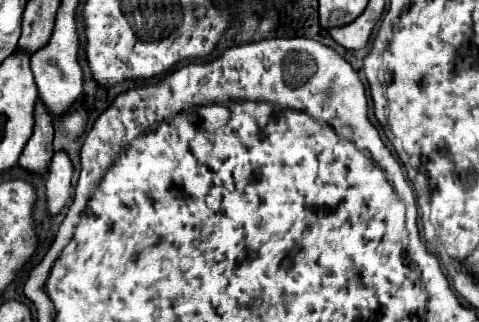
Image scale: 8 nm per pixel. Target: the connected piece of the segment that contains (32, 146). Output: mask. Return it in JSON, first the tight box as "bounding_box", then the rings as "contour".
{"bounding_box":[19,99,53,173],"contour":[[[37,99],[35,103],[35,127],[33,127],[33,135],[27,141],[21,157],[19,157],[19,165],[25,167],[27,171],[33,173],[47,173],[47,167],[51,163],[53,157],[53,123],[51,123],[51,115],[47,111],[47,107],[41,103],[41,99]]]}

